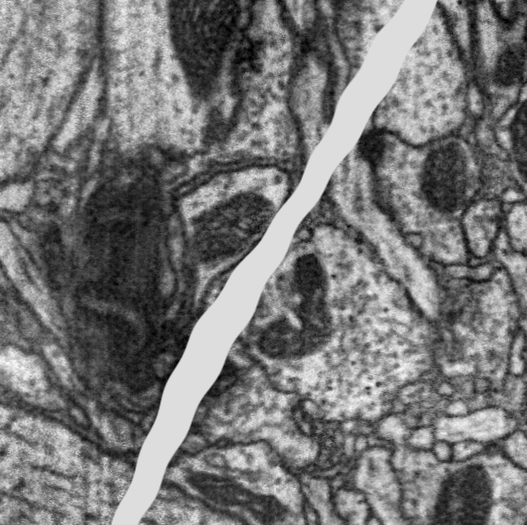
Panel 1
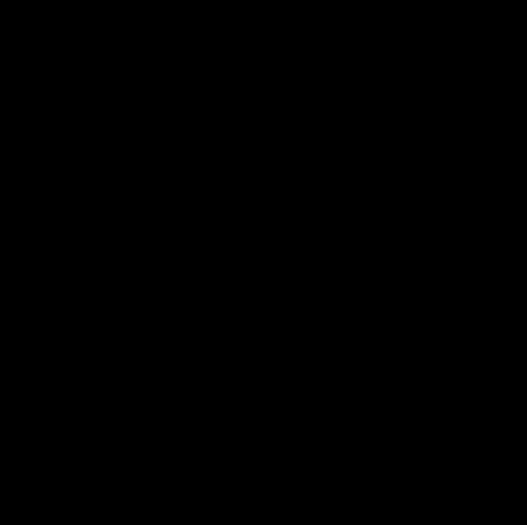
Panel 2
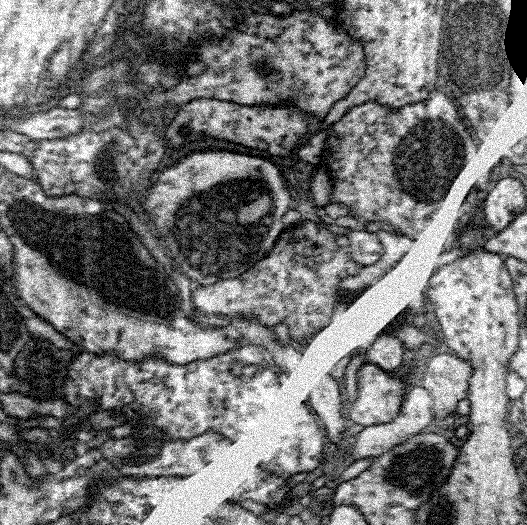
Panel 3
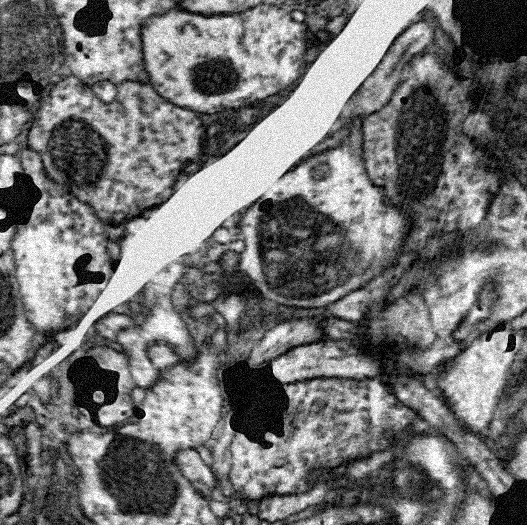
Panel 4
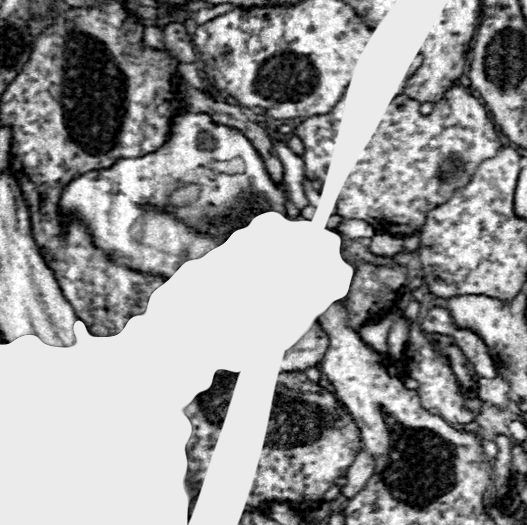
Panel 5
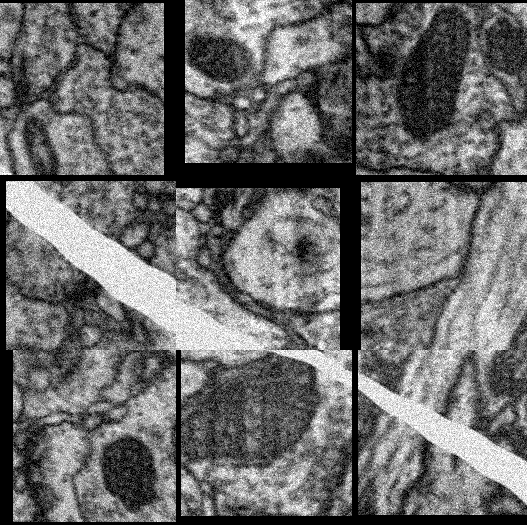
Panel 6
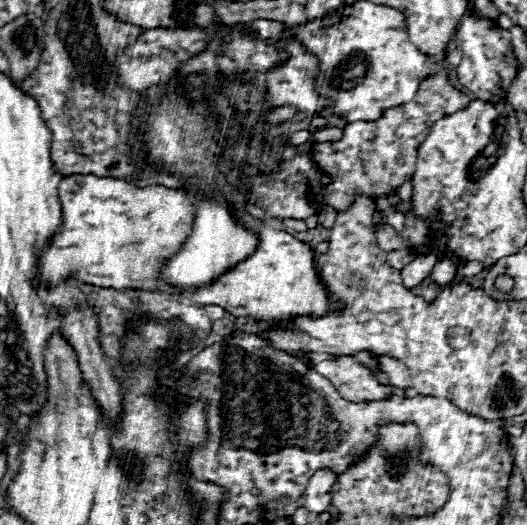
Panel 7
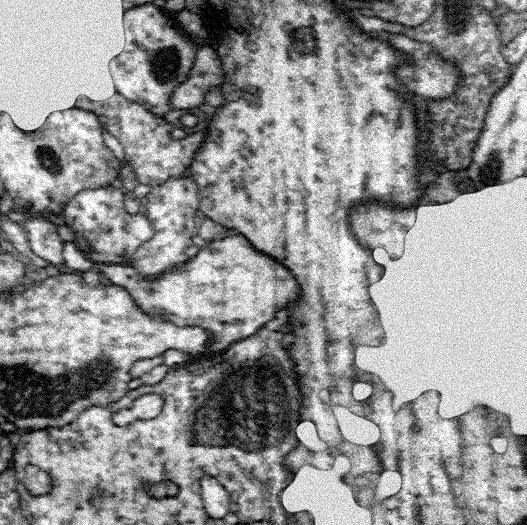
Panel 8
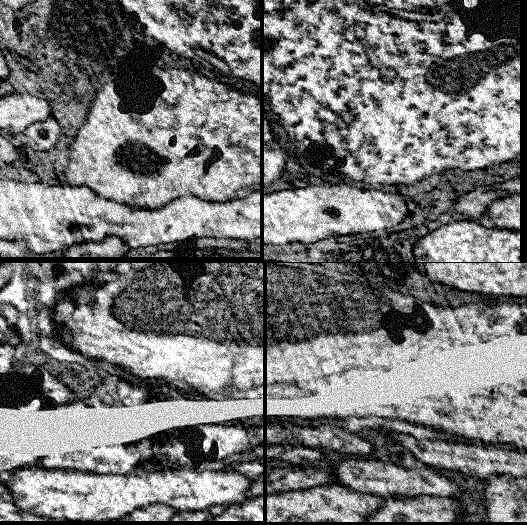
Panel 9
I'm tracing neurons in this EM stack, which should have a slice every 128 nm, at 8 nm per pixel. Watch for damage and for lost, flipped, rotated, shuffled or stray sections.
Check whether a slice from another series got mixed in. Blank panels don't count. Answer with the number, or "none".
9

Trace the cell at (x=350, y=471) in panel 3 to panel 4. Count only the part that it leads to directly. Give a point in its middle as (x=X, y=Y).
(x=219, y=509)

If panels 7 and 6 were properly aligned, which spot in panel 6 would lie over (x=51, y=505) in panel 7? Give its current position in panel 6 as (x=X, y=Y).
(x=472, y=507)

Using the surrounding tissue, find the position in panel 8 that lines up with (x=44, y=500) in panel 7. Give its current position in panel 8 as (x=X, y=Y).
(x=482, y=500)

